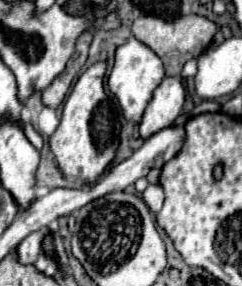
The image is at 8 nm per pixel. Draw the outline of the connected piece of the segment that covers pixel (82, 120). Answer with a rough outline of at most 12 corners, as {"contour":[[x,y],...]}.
{"contour":[[90,65],[64,103],[50,149],[64,177],[96,183],[120,123]]}

